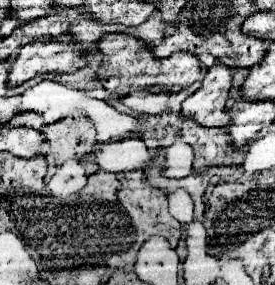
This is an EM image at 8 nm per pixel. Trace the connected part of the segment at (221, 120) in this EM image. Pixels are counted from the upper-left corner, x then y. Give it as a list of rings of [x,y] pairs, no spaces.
[[[214,63],[208,69],[202,87],[194,91],[182,103],[182,115],[194,117],[206,127],[224,127],[230,123],[230,113],[226,111],[226,101],[232,89],[232,71],[224,63]]]

